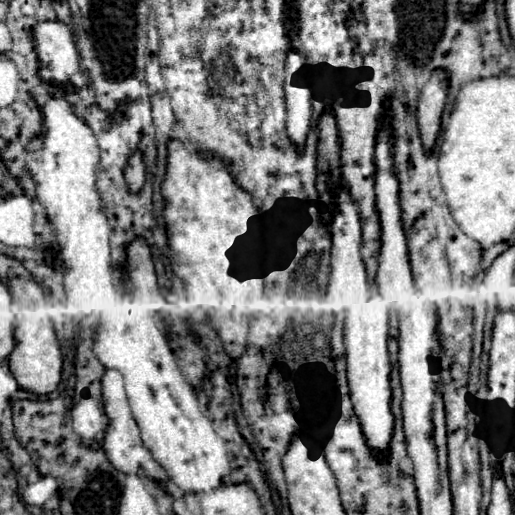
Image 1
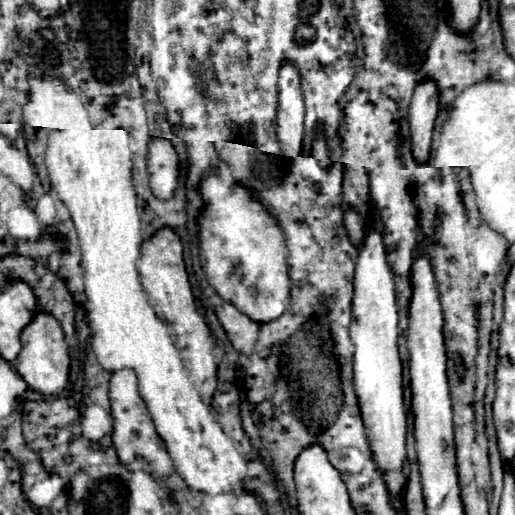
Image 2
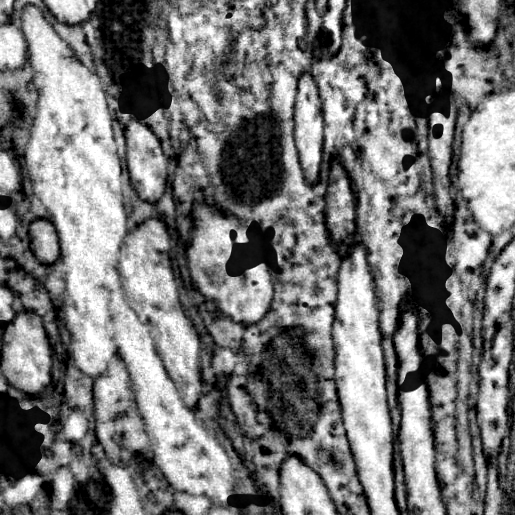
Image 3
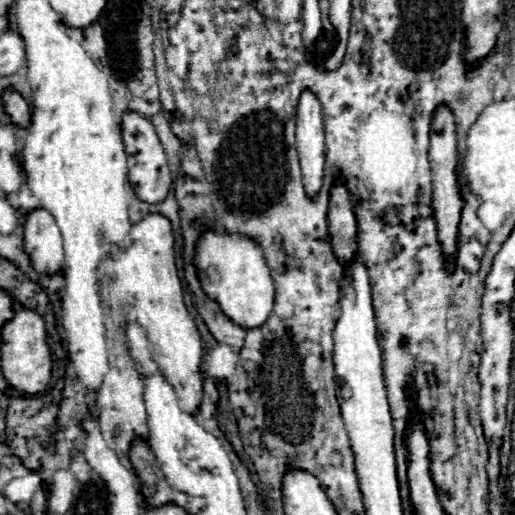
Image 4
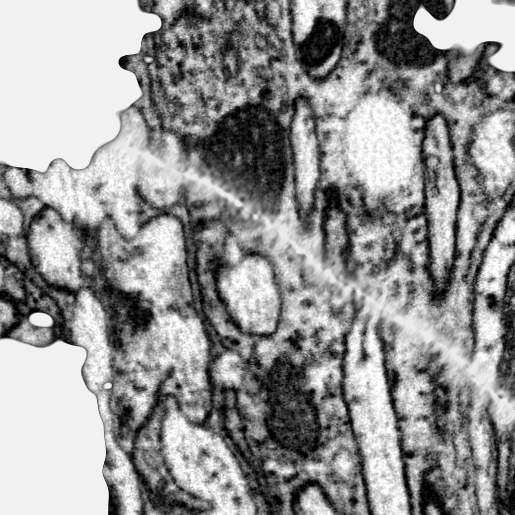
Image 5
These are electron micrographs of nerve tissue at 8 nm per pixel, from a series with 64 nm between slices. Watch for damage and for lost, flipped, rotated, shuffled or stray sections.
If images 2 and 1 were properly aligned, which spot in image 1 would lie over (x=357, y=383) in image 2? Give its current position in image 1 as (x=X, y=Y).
(x=349, y=383)

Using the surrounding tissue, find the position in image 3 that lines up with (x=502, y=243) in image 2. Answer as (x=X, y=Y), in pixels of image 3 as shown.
(x=485, y=243)

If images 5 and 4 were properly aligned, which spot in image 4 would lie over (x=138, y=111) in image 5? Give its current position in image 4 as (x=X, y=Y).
(x=146, y=115)

